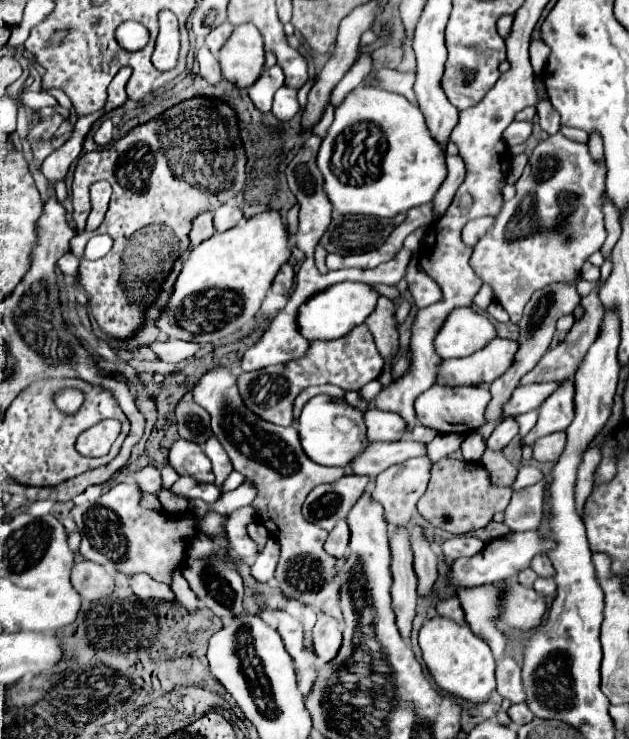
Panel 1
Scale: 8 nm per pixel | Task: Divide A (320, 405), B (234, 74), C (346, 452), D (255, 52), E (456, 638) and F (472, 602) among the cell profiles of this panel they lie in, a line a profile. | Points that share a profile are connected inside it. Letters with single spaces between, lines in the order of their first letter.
A C
B D
E
F

